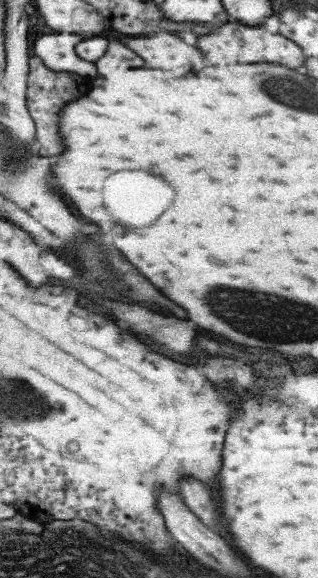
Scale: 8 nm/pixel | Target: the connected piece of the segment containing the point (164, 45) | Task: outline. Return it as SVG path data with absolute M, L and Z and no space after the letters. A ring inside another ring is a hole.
M164 33L152 37L128 37L126 47L142 57L146 69L172 69L184 63L200 61L200 51L186 45L182 39Z

